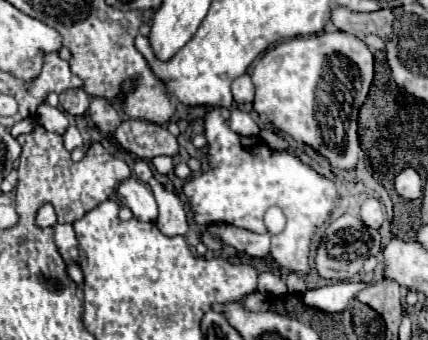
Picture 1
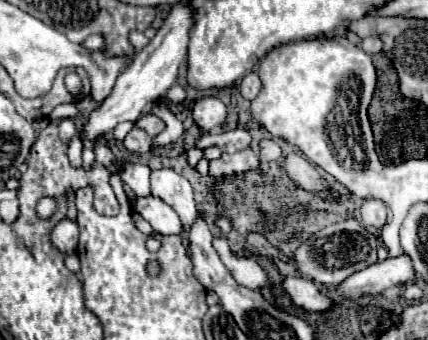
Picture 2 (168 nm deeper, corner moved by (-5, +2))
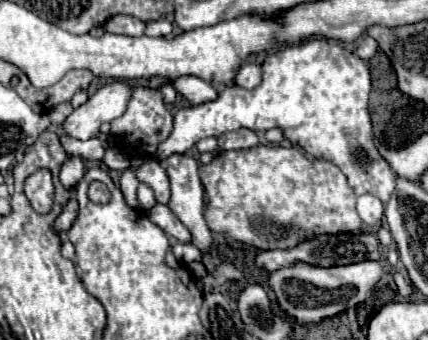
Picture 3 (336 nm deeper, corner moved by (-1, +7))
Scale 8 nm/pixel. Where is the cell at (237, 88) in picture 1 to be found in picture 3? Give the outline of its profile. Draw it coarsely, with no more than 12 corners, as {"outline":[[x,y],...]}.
{"outline":[[245,63],[235,83],[255,89],[261,83],[261,65]]}

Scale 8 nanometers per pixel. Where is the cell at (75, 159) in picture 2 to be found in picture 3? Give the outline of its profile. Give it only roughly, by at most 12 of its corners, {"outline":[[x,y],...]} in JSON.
{"outline":[[73,155],[63,163],[59,179],[73,187],[83,179],[85,165]]}

